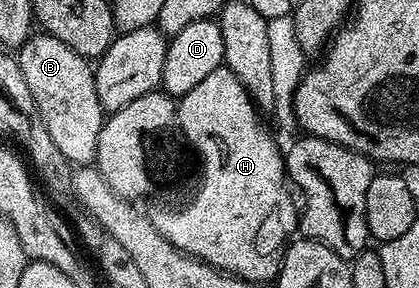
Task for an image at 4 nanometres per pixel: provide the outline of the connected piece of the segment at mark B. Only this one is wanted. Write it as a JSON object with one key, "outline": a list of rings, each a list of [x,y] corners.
{"outline":[[[46,32],[32,33],[26,44],[19,47],[17,59],[33,94],[37,112],[54,144],[71,164],[94,163],[105,111],[101,108],[101,100],[97,100],[92,63]]]}

